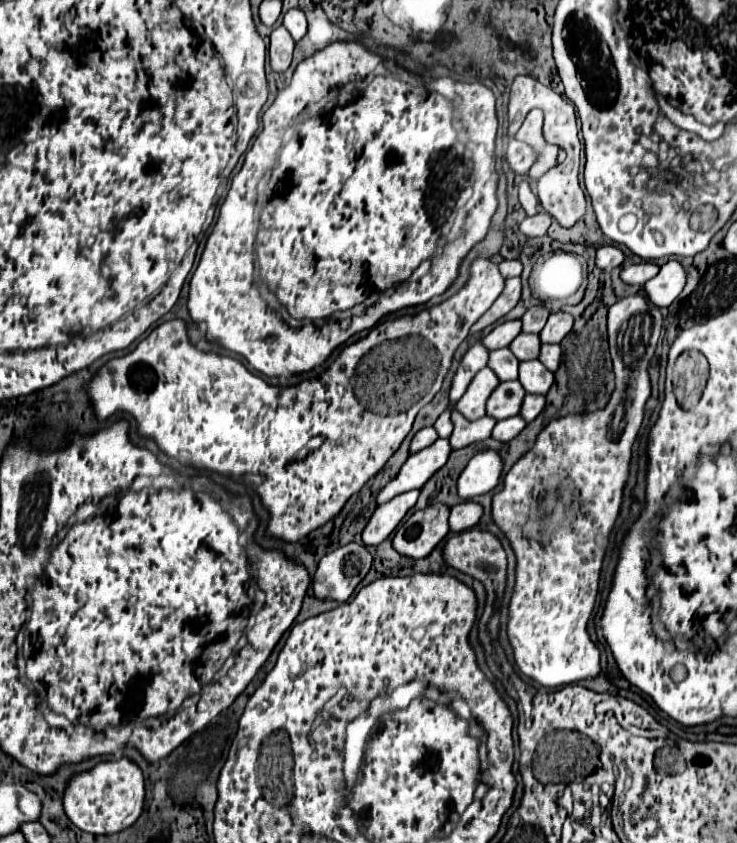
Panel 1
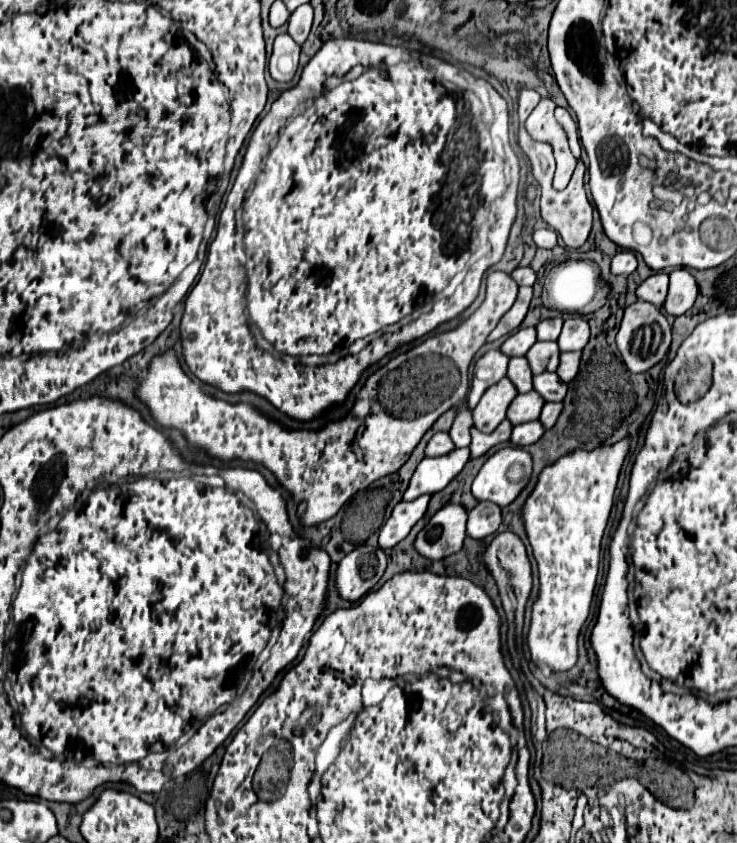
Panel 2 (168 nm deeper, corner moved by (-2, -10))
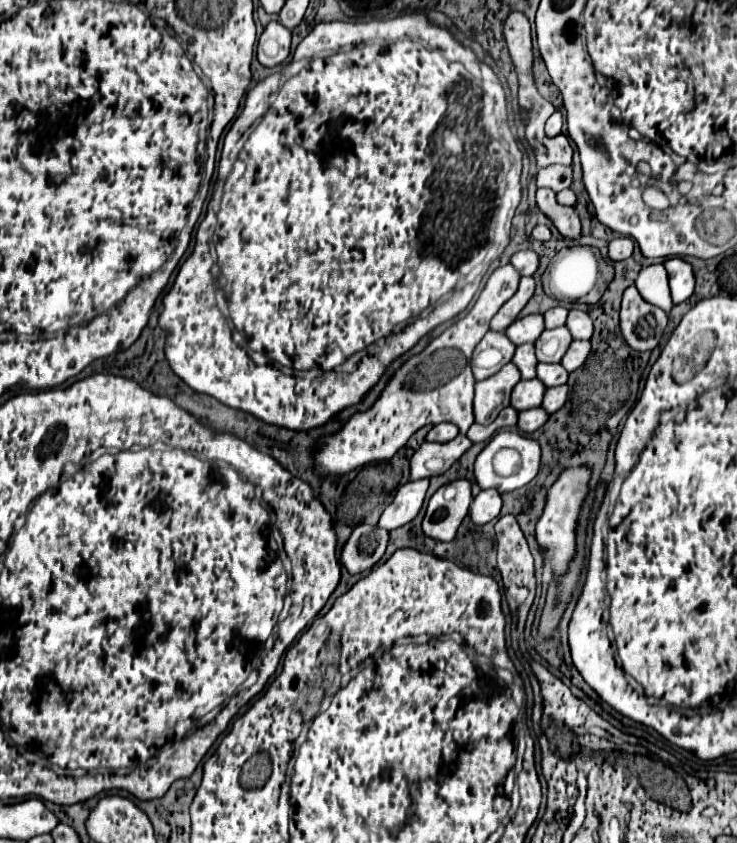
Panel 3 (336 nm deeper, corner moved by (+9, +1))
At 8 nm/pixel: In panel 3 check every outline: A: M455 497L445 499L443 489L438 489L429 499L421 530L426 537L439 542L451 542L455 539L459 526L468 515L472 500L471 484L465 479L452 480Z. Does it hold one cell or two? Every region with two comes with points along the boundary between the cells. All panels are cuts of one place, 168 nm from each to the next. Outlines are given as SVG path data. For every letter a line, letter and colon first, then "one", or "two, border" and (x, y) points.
A: one

